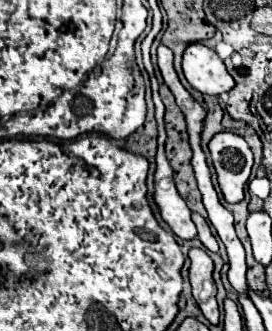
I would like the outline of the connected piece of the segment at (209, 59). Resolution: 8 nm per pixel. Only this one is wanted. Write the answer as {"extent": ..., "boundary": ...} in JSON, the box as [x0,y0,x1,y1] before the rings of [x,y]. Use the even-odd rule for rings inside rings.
{"extent":[182,43,234,95],"boundary":[[[192,43],[186,47],[182,69],[186,81],[200,93],[222,95],[234,87],[234,79],[226,71],[226,65],[218,53],[202,43]]]}

